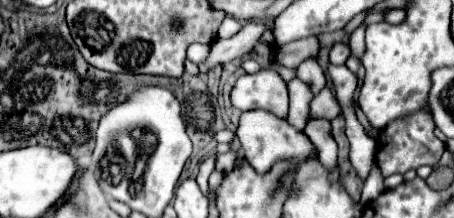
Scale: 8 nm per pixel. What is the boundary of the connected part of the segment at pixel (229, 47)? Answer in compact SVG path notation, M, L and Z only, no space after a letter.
M246 22L236 36L214 42L208 60L204 64L200 64L200 72L206 74L214 66L230 64L232 60L248 54L260 42L260 38L266 30L270 30L266 22Z

